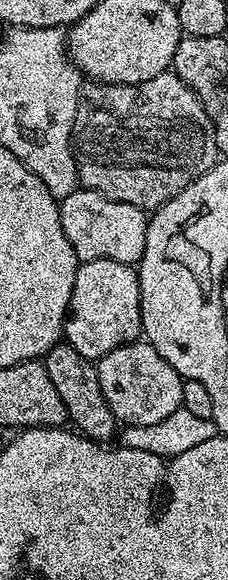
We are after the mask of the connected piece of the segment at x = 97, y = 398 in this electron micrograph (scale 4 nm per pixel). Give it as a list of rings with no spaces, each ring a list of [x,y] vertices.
[[[65,340],[55,343],[42,359],[45,369],[49,372],[49,380],[53,380],[53,388],[61,396],[67,409],[70,425],[85,438],[100,444],[110,443],[110,438],[117,434],[117,423],[109,404],[105,400],[105,392],[101,392],[101,380],[95,371],[96,363],[90,358],[83,358]]]

